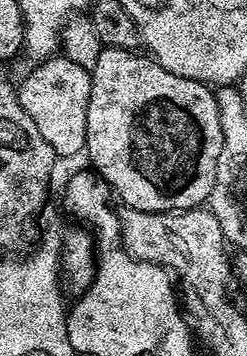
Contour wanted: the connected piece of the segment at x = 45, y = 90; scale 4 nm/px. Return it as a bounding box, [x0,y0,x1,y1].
[17,57,91,156]

